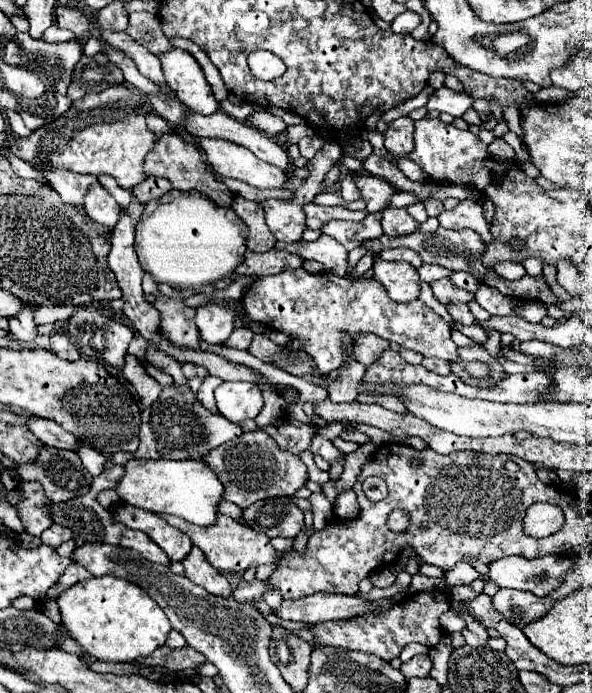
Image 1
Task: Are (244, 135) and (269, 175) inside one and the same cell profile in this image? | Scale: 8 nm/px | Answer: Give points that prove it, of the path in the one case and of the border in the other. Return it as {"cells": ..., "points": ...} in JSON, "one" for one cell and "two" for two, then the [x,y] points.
{"cells":"two","points":[[198,139],[215,138],[228,140],[228,142],[233,142],[238,146],[247,148],[256,158],[272,166],[277,166],[280,170],[287,171]]}

